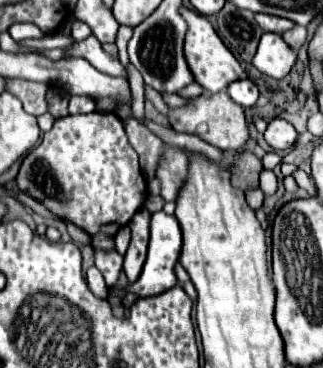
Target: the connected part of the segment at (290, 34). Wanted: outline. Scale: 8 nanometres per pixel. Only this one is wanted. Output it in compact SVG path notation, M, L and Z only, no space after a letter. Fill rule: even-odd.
M294 26L292 30L284 32L282 38L284 38L286 44L292 46L292 50L298 50L306 42L306 28L304 26Z

